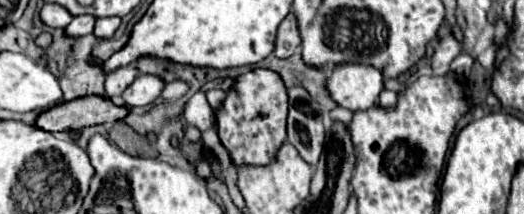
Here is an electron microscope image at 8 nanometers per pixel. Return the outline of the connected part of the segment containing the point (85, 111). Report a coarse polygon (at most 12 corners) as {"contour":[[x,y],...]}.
{"contour":[[79,97],[39,113],[43,131],[79,131],[115,123],[125,107]]}

